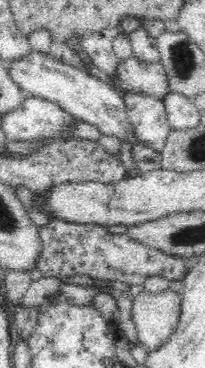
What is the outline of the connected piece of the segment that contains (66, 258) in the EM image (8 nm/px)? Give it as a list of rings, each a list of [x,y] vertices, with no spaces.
[[[51,215],[49,223],[38,229],[41,253],[37,257],[36,267],[45,277],[65,279],[77,274],[87,274],[93,279],[121,281],[131,286],[143,284],[153,275],[160,275],[174,286],[179,286],[189,270],[189,263],[181,256],[166,254],[146,246],[131,239],[126,233],[113,235],[102,225],[67,223]]]

